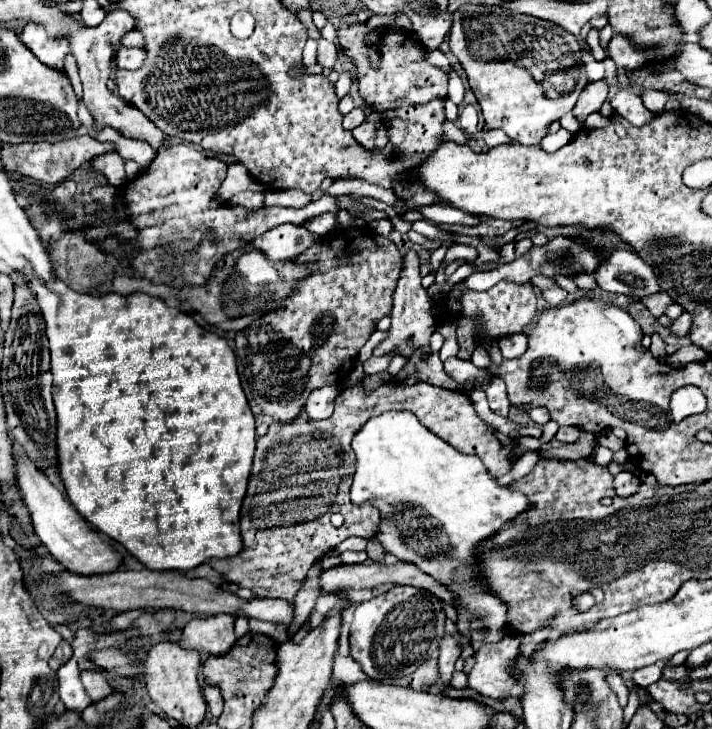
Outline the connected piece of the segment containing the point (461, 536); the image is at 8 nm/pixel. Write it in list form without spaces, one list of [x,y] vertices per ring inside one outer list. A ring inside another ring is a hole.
[[[387,411],[381,413],[365,423],[365,427],[353,437],[353,451],[357,455],[357,471],[351,485],[351,501],[355,505],[361,503],[375,503],[381,511],[381,527],[377,539],[381,541],[387,553],[393,553],[397,559],[405,563],[417,565],[421,571],[437,579],[437,583],[449,587],[453,595],[459,599],[455,601],[457,609],[457,633],[467,639],[491,639],[497,641],[505,635],[507,625],[507,603],[499,599],[493,591],[489,591],[483,583],[479,583],[477,569],[477,547],[493,537],[507,521],[513,521],[517,515],[531,507],[529,499],[515,489],[499,485],[493,477],[489,477],[487,467],[475,455],[465,455],[433,435],[425,429],[419,419],[409,411]],[[421,507],[427,515],[395,515],[403,513],[405,509]],[[439,555],[447,557],[447,563],[433,563]]]

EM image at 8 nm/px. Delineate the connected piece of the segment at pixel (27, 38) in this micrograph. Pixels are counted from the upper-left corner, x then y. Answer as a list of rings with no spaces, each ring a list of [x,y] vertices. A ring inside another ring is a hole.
[[[39,23],[25,25],[21,41],[33,51],[33,55],[47,67],[65,71],[65,57],[69,55],[69,41],[59,35],[47,35],[45,27]]]

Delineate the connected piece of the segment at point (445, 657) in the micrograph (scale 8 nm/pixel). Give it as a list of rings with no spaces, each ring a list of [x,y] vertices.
[[[445,635],[439,645],[441,645],[439,647],[439,673],[441,673],[443,685],[449,685],[451,673],[455,671],[455,663],[461,655],[461,643],[455,637]]]

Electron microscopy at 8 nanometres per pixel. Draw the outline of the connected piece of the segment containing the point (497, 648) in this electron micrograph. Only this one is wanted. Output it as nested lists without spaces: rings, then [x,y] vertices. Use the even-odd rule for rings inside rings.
[[[509,633],[499,643],[483,645],[481,649],[477,649],[475,665],[467,675],[469,687],[483,697],[507,697],[517,687],[517,681],[509,675],[509,665],[511,659],[517,657],[519,645],[519,635]]]

